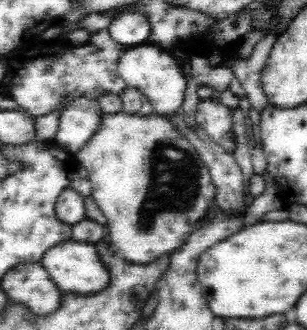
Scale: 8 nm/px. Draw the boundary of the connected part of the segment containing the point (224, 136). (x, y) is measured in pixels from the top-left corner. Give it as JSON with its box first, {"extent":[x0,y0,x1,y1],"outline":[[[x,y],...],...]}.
{"extent":[195,93,235,152],"outline":[[[207,93],[202,94],[195,113],[198,127],[222,145],[226,152],[232,152],[235,148],[232,113],[232,108],[224,106],[218,99],[210,98]]]}

